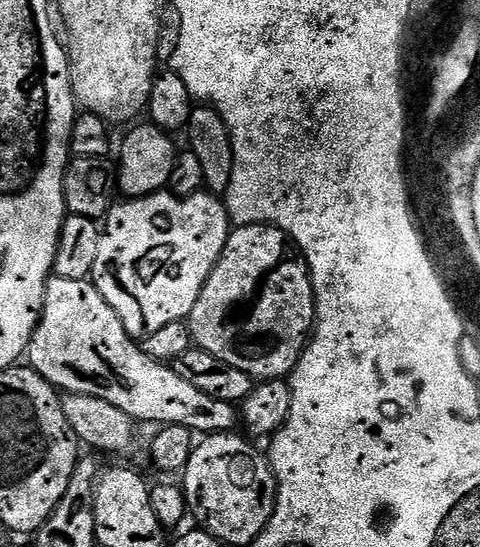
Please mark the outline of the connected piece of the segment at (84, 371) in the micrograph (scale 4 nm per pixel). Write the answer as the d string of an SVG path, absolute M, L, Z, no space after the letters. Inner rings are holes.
M51 276L46 283L44 309L40 312L40 321L28 344L26 361L53 385L57 391L77 393L78 395L94 395L94 399L106 399L106 403L114 403L126 415L137 422L157 421L157 426L181 425L191 429L193 434L230 433L238 425L238 409L231 401L214 399L214 395L206 395L206 391L198 391L194 383L186 383L176 374L171 364L156 361L146 355L143 348L124 330L118 315L102 299L91 280L62 279Z

